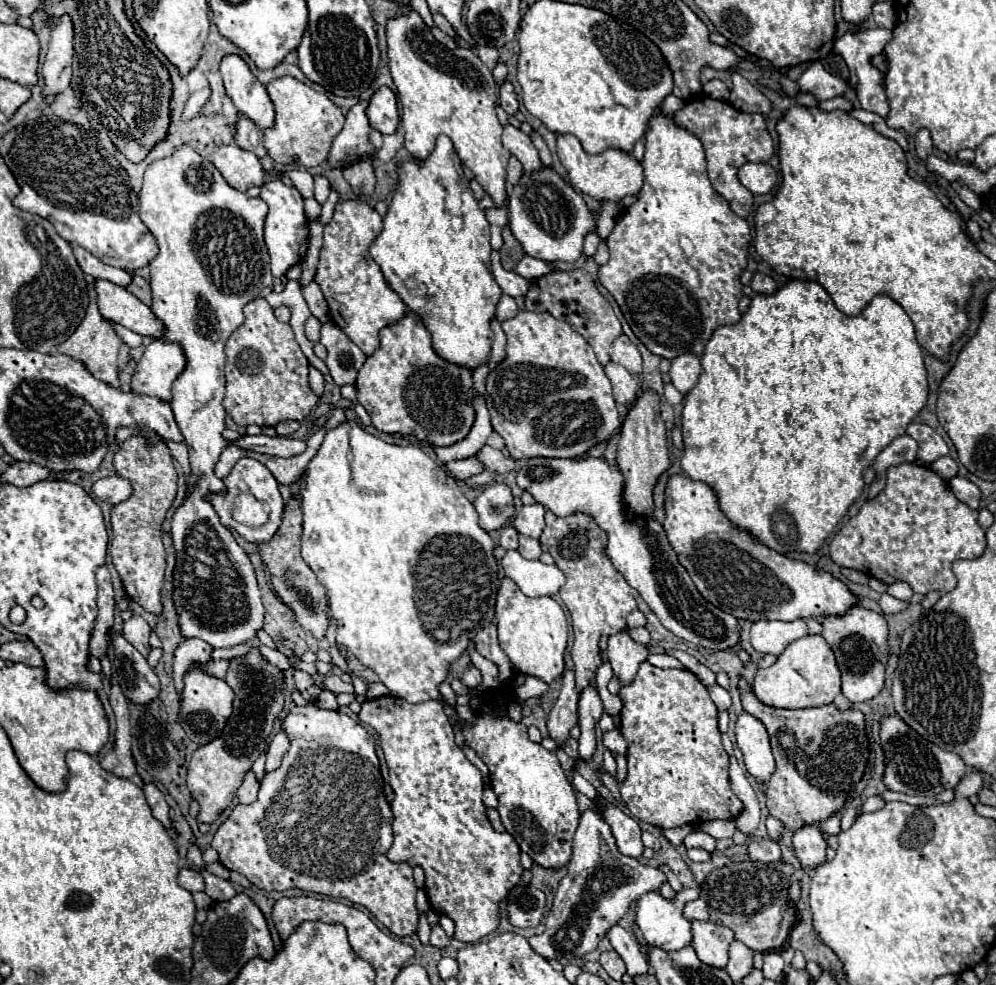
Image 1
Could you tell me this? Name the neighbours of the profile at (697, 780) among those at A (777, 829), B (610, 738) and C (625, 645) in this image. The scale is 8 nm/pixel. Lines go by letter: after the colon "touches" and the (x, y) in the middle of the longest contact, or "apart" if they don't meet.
A: apart
B: touches (625, 740)
C: touches (635, 673)

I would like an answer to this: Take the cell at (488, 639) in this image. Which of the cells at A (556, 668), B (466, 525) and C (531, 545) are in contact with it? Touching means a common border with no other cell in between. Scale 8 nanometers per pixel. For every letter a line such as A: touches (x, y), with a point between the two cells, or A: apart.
A: touches (501, 647)
B: touches (478, 632)
C: apart

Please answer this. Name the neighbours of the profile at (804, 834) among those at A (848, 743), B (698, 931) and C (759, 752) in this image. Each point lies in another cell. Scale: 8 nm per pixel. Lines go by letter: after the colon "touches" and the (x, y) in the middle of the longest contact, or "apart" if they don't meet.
A: touches (806, 825)
B: apart
C: apart

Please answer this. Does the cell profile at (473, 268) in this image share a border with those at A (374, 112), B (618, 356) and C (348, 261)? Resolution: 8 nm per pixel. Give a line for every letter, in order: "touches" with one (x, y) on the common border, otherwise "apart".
A: apart
B: apart
C: touches (381, 269)

